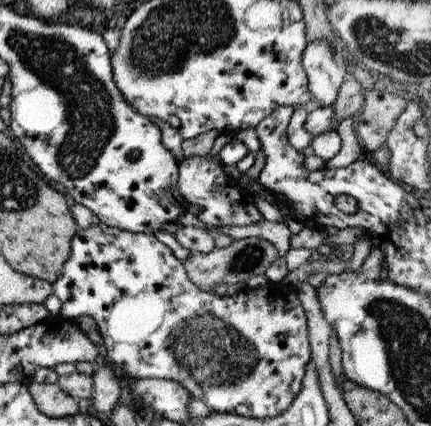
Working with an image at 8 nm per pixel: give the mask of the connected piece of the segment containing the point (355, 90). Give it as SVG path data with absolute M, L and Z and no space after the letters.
M346 76L343 85L337 90L337 96L331 104L333 110L333 123L329 131L335 131L336 126L347 117L354 117L363 104L362 88L353 76Z

